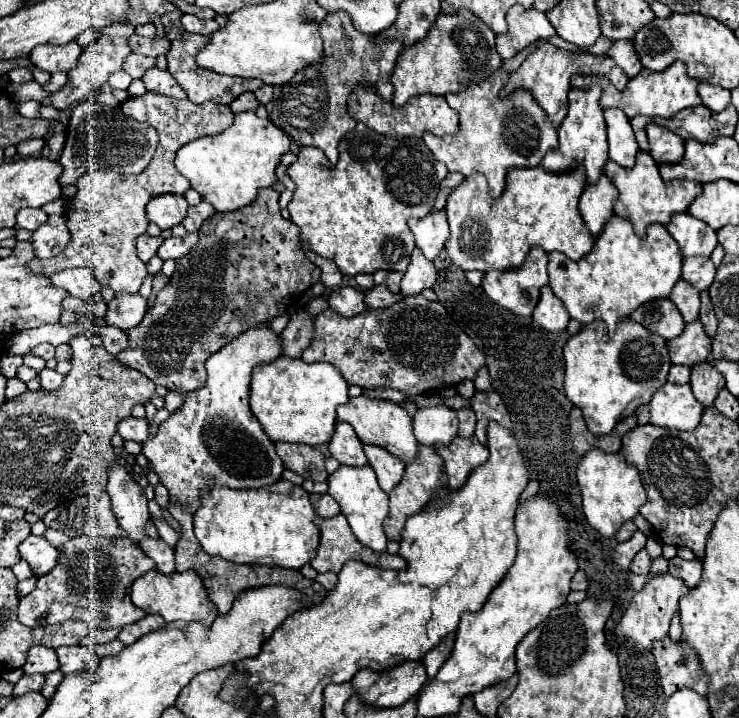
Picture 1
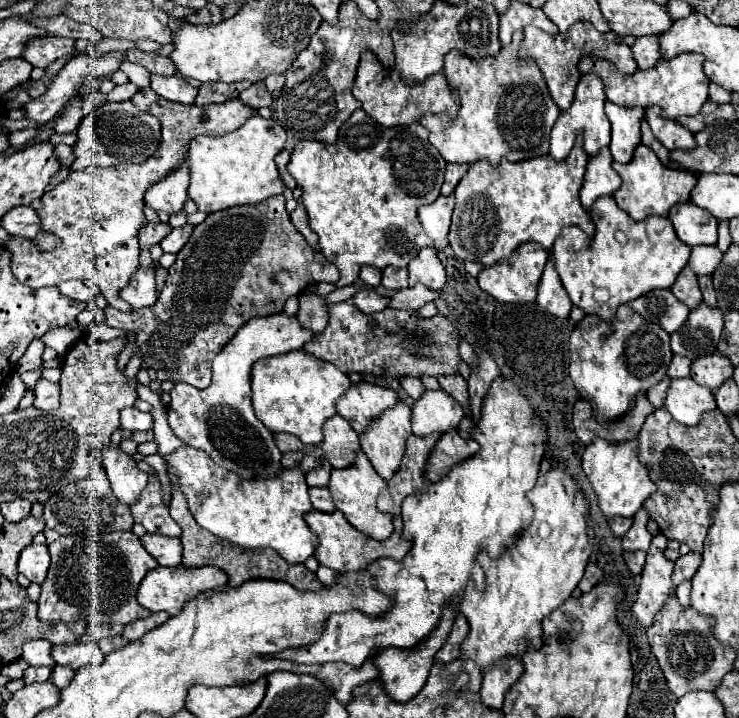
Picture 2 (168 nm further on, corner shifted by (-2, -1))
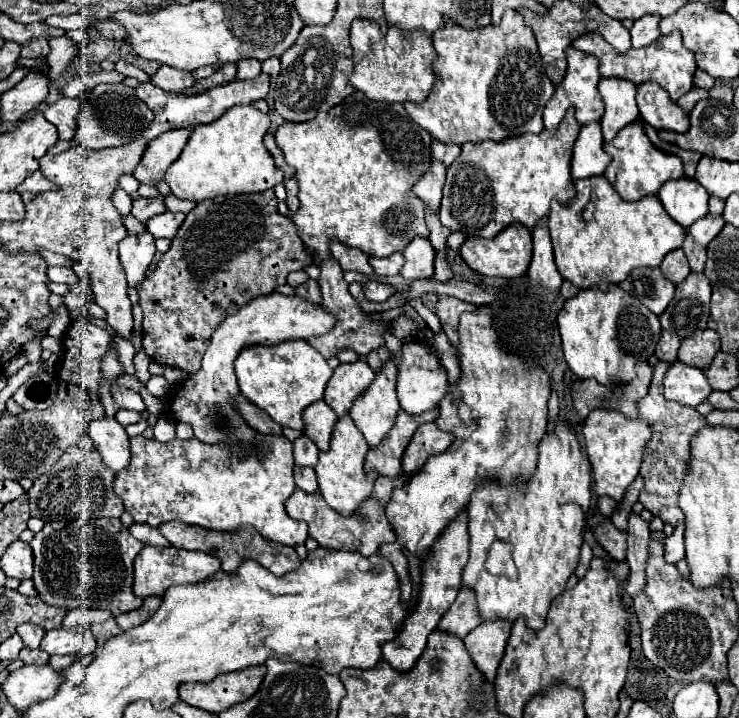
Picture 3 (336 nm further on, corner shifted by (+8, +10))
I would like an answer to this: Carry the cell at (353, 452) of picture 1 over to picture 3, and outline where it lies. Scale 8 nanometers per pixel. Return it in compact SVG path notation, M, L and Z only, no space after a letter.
M316 401L308 409L304 409L302 417L304 417L304 423L306 423L304 433L316 443L316 447L320 451L328 451L332 429L338 421L338 415L324 401Z

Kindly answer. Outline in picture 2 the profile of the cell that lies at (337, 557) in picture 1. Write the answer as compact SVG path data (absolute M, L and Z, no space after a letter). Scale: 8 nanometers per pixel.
M310 510L304 516L308 528L318 536L320 546L316 548L316 558L322 566L332 568L334 572L346 572L346 570L364 570L366 566L370 566L372 562L376 562L378 558L390 556L396 560L402 560L408 550L410 550L410 542L406 538L402 538L400 532L394 532L390 538L386 538L384 542L378 542L374 538L364 536L360 530L356 530L354 526L348 524L348 520L344 518L342 512L318 512L318 510Z

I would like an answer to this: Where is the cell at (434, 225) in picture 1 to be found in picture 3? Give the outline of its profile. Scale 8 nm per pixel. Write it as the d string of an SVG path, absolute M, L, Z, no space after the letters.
M432 161L430 171L412 189L414 195L420 197L424 201L424 207L432 213L436 213L436 209L440 207L444 181L446 181L446 167L440 165L440 161Z

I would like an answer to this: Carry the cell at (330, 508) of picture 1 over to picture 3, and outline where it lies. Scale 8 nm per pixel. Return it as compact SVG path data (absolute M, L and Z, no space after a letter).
M294 467L294 481L296 481L298 489L302 489L306 493L316 493L318 491L318 479L316 479L316 471L314 469Z

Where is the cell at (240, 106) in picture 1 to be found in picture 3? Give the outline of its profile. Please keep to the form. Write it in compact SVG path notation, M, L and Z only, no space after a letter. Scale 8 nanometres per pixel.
M240 61L238 79L256 79L260 75L260 61Z

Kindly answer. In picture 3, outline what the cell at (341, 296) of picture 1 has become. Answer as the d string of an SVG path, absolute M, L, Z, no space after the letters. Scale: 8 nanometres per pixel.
M374 279L366 281L366 283L362 285L362 289L364 289L366 299L368 299L368 301L376 301L376 303L386 301L386 299L394 293L394 287L384 285L384 283L380 283L380 281L374 281Z

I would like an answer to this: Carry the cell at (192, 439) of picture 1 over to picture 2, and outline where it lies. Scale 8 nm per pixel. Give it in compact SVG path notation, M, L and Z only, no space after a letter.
M286 312L252 318L246 322L216 354L212 362L212 384L208 388L198 390L188 384L176 384L170 392L172 402L168 404L168 424L174 434L188 446L208 452L216 464L236 472L242 478L274 476L280 468L282 454L274 444L272 432L266 430L254 416L250 398L250 370L256 360L300 350L308 340L312 340L312 336L314 334L308 328L298 324L296 316L288 316Z

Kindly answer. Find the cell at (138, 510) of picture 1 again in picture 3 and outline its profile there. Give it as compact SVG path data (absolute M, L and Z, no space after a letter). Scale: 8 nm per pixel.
M104 417L100 421L92 421L90 437L92 437L94 447L100 453L106 467L110 467L114 473L128 469L130 439L128 439L124 427L116 419Z

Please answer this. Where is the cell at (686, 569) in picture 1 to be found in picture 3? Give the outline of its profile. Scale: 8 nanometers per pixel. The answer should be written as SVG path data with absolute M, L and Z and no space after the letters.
M684 523L676 525L674 533L666 539L664 559L668 563L678 563L680 559L684 559Z

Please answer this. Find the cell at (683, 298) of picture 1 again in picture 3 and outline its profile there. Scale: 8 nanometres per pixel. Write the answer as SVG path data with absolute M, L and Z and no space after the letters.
M676 249L672 253L668 253L660 265L664 277L668 281L672 281L674 285L680 285L688 275L690 275L690 267L688 267L688 261L684 257L684 251L682 249Z

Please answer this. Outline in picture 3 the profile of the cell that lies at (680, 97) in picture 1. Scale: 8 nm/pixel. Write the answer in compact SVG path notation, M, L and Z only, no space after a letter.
M588 33L588 35L582 35L578 39L572 41L572 47L576 47L578 51L584 51L584 53L592 53L598 57L600 61L600 77L620 77L620 79L626 79L626 81L632 81L634 85L640 85L640 83L646 83L646 81L656 81L662 89L666 89L670 93L670 99L672 101L678 101L684 93L688 93L694 83L692 83L692 77L694 77L694 71L696 71L696 61L694 61L694 53L688 51L682 43L682 37L680 33L670 33L668 37L658 37L656 43L644 47L644 49L630 49L628 53L620 55L612 49L612 45L608 45L600 33Z

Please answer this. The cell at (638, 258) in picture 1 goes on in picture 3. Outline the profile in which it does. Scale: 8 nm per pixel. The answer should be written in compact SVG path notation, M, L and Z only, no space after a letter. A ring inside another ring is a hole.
M604 175L580 179L572 205L552 201L548 225L560 275L578 289L596 287L600 291L606 291L612 283L622 283L638 267L660 267L664 255L680 249L686 237L686 229L664 213L658 197L644 197L644 201L634 203L620 201ZM590 203L592 215L586 221L582 209Z

